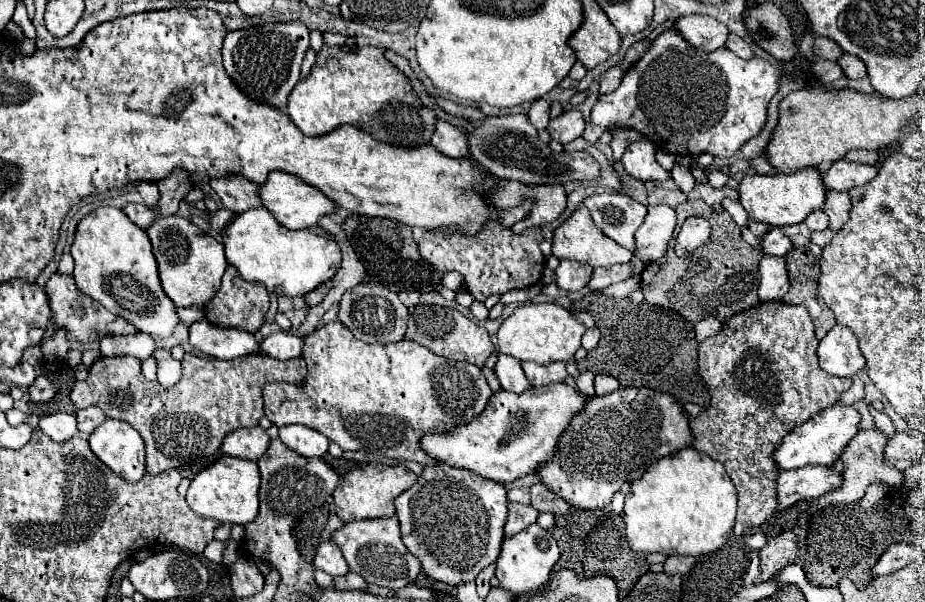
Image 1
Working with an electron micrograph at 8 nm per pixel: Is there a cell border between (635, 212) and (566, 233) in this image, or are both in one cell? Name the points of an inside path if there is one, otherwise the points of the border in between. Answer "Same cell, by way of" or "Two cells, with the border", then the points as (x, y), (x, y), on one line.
Two cells, with the border (583, 203), (589, 209), (591, 218), (597, 225), (597, 228), (600, 228), (611, 240), (615, 240), (617, 244), (635, 254)

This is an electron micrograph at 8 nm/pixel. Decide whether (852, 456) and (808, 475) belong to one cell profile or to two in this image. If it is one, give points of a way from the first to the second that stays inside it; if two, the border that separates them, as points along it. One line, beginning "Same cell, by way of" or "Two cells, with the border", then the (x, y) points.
Two cells, with the border (812, 503), (816, 502), (817, 498), (825, 494), (825, 492), (841, 487), (843, 475), (840, 471)

